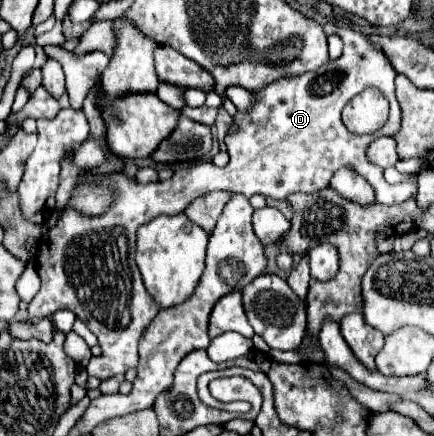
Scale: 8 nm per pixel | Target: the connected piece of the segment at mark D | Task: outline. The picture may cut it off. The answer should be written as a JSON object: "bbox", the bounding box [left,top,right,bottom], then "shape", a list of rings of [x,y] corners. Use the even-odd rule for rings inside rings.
{"bbox":[27,28,415,380],"shape":[[[347,28],[347,44],[343,50],[343,96],[335,96],[341,88],[341,64],[333,62],[323,64],[315,72],[275,80],[261,92],[253,92],[253,104],[249,110],[237,110],[233,116],[235,130],[225,136],[231,158],[225,168],[217,168],[210,161],[199,161],[193,166],[176,168],[173,178],[165,182],[149,184],[141,184],[125,172],[89,176],[89,184],[113,190],[113,202],[99,216],[83,216],[73,206],[67,206],[59,222],[41,236],[41,244],[37,244],[41,290],[27,308],[29,316],[41,320],[57,310],[75,312],[75,316],[95,332],[103,350],[103,356],[91,358],[87,372],[89,376],[107,380],[137,366],[137,342],[145,326],[161,310],[143,286],[135,264],[135,232],[141,224],[147,224],[161,214],[179,214],[197,196],[213,190],[241,192],[247,198],[261,194],[277,200],[287,200],[297,192],[317,192],[327,188],[333,172],[345,164],[357,168],[357,172],[373,186],[375,198],[381,204],[391,206],[415,196],[415,176],[391,186],[385,182],[383,170],[369,164],[365,158],[365,148],[371,140],[391,136],[399,128],[401,112],[395,100],[395,76],[397,72],[389,66],[389,58],[381,48],[373,46],[369,40],[359,40],[359,32]],[[369,86],[377,88],[389,100],[391,114],[377,132],[359,136],[347,130],[341,120],[341,110],[355,94],[361,94]]]}

